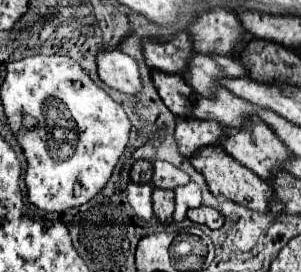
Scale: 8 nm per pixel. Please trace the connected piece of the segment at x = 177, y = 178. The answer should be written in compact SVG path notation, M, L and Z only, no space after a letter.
M166 161L154 163L154 177L152 177L154 187L176 189L178 185L186 185L188 181L190 181L190 177L184 171L176 169L172 163L166 163Z

